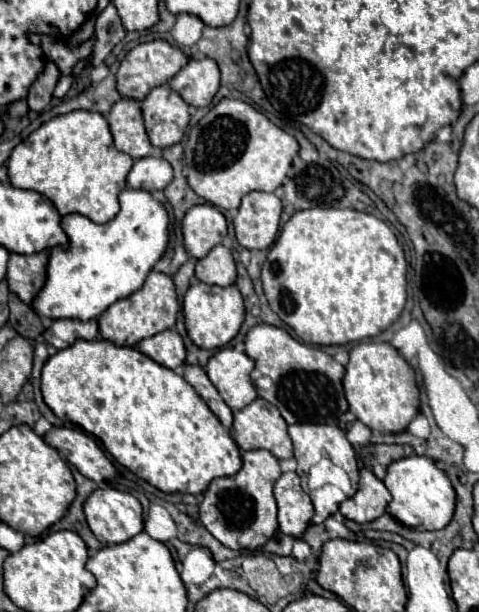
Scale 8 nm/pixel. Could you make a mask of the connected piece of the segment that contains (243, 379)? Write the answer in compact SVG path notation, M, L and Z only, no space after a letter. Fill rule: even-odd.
M223 347L209 359L205 373L217 387L223 401L233 411L239 411L257 399L257 389L251 381L253 369L255 361L245 353L239 353L233 347Z

